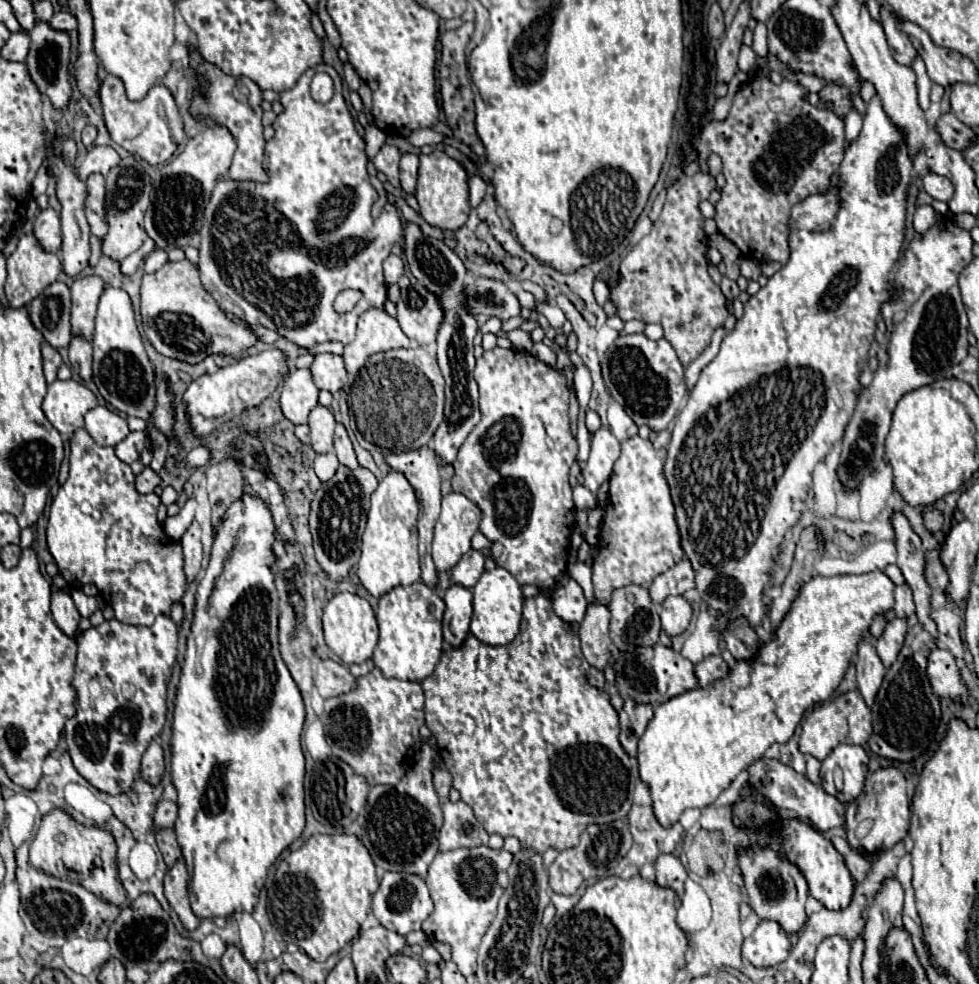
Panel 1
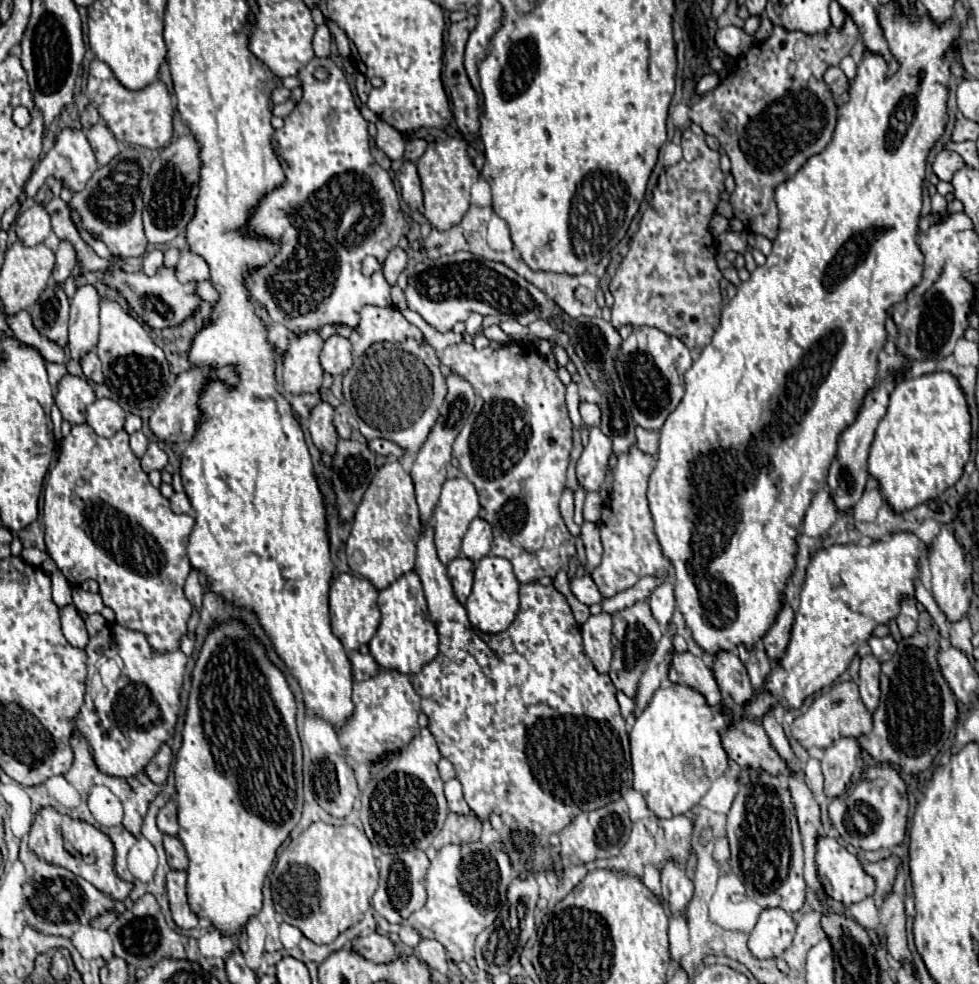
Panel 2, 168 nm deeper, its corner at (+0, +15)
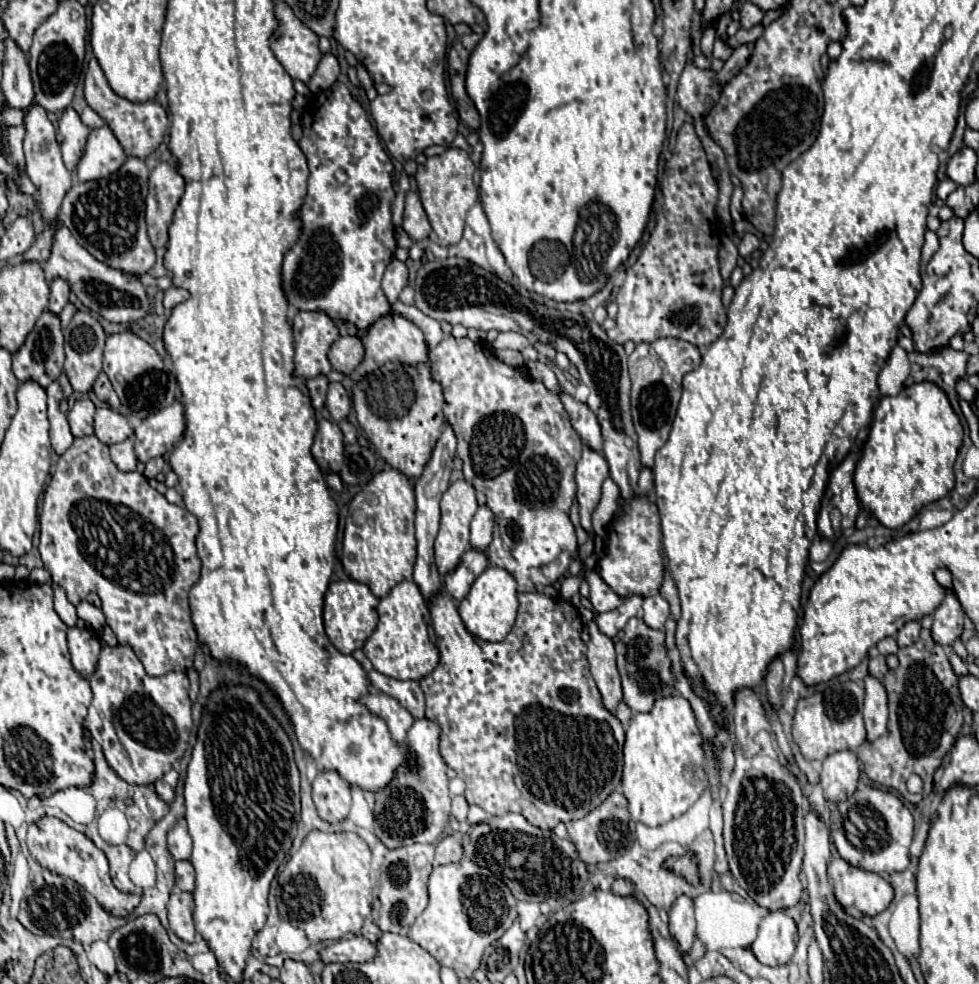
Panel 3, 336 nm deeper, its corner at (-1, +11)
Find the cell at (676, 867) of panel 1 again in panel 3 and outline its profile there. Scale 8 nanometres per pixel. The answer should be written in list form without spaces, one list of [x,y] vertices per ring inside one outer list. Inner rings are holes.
[[[680,896],[674,902],[668,916],[670,916],[670,934],[676,940],[680,954],[690,952],[692,942],[696,938],[696,920],[694,920],[692,900],[688,896]]]

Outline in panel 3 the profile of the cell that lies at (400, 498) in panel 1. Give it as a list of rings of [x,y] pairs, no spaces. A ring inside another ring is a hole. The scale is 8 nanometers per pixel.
[[[386,466],[350,502],[350,514],[342,540],[342,566],[356,582],[366,584],[378,598],[384,598],[398,582],[412,580],[416,562],[414,538],[416,500],[410,480]]]

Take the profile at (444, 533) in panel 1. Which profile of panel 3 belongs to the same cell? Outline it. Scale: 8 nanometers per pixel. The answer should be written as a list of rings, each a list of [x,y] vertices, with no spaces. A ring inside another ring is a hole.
[[[458,480],[454,484],[450,484],[450,488],[442,494],[440,500],[440,510],[442,510],[442,520],[440,520],[440,530],[434,542],[434,560],[438,566],[438,572],[444,576],[450,570],[456,568],[456,564],[460,562],[462,554],[470,548],[470,520],[476,512],[478,504],[476,504],[476,496],[474,496],[474,486],[466,480]]]

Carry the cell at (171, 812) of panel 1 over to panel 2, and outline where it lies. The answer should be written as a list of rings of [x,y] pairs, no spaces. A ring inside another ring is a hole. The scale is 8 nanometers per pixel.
[[[167,800],[167,804],[159,810],[157,826],[161,832],[165,832],[169,836],[177,836],[179,824],[177,824],[177,802],[175,800]]]

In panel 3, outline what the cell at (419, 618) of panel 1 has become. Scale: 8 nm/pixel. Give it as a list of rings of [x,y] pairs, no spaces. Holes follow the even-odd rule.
[[[414,582],[396,584],[394,590],[390,590],[390,594],[380,600],[376,612],[378,626],[362,648],[372,666],[378,672],[398,680],[422,680],[428,676],[438,664],[438,648],[432,640],[430,610],[418,592],[418,586]]]

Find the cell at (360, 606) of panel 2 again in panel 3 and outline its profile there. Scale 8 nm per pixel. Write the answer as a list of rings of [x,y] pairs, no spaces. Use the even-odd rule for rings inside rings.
[[[334,580],[328,586],[328,592],[324,596],[324,628],[330,638],[330,642],[340,650],[342,654],[352,654],[354,650],[362,648],[366,638],[374,632],[378,624],[378,606],[380,598],[372,594],[372,590],[356,580]]]

